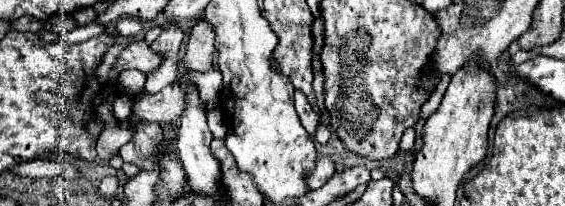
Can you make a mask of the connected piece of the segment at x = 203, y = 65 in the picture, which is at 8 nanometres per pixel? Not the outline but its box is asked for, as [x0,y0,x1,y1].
[183,18,215,72]

